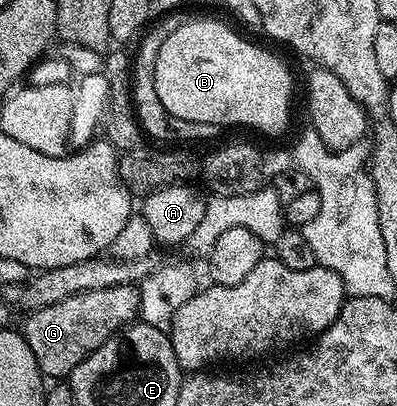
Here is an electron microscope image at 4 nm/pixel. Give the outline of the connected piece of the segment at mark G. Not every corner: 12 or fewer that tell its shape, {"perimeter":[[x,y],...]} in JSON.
{"perimeter":[[133,285],[39,306],[20,325],[38,369],[66,380],[139,317]]}

